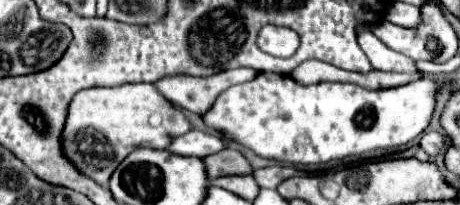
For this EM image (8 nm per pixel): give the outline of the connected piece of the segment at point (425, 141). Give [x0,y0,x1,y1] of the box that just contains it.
[420,132,444,158]

